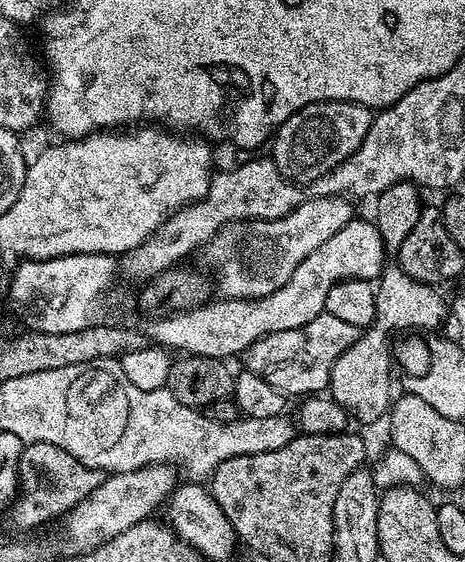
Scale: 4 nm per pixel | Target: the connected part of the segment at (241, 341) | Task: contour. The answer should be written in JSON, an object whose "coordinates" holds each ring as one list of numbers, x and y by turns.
{"coordinates":[[355,217,344,225,344,229,340,229,340,233,332,233,332,237,328,237,320,249,308,253,308,257,296,265,296,273,292,273,292,277,288,277,288,281,276,289,276,293,268,293,259,299,218,297,190,311,155,318,148,330,149,338,166,349,179,347,179,352,188,355,203,355,223,361,229,360,229,355,241,356,257,339,288,329,300,329,317,315,323,314,328,289,332,289,332,285,340,280,377,280,384,268,382,257,383,243,375,224,369,218]]}

